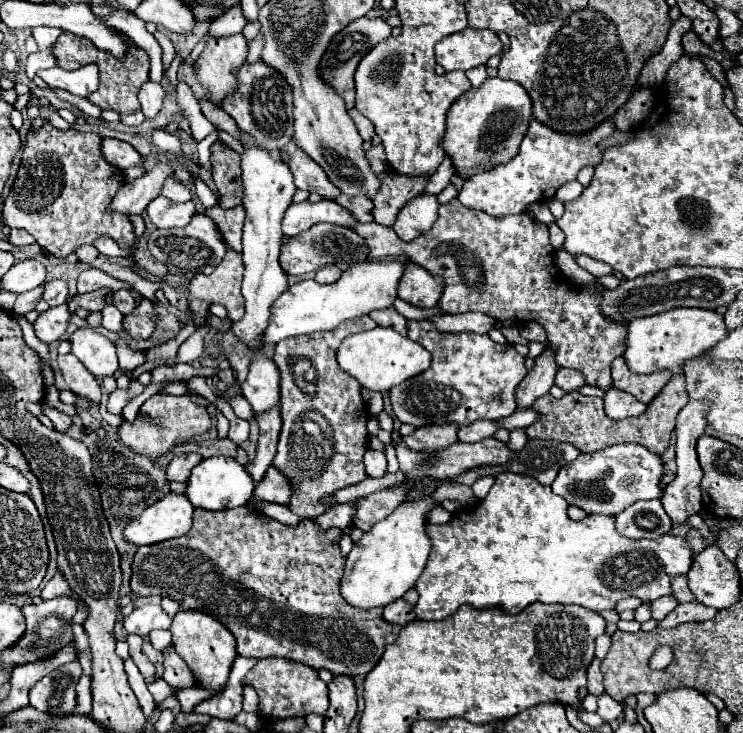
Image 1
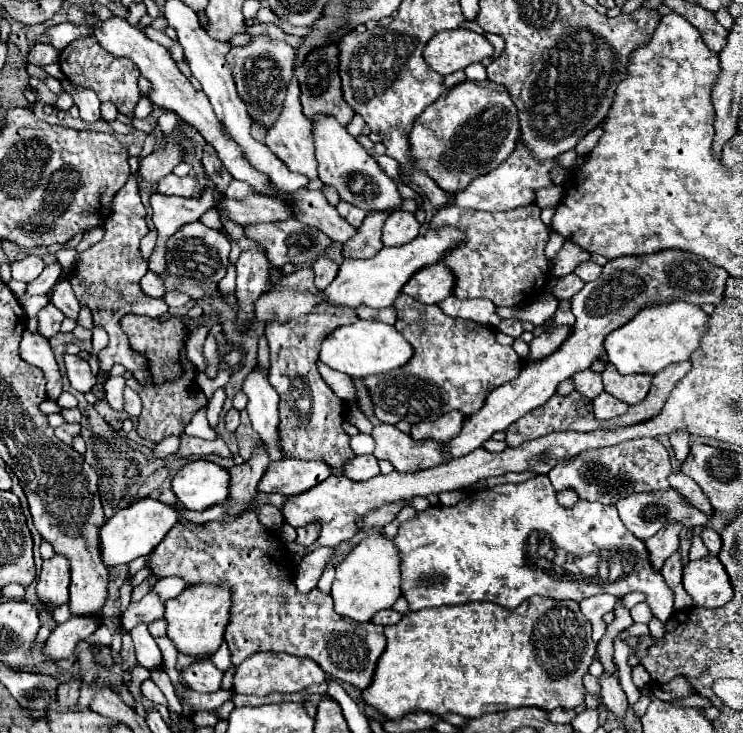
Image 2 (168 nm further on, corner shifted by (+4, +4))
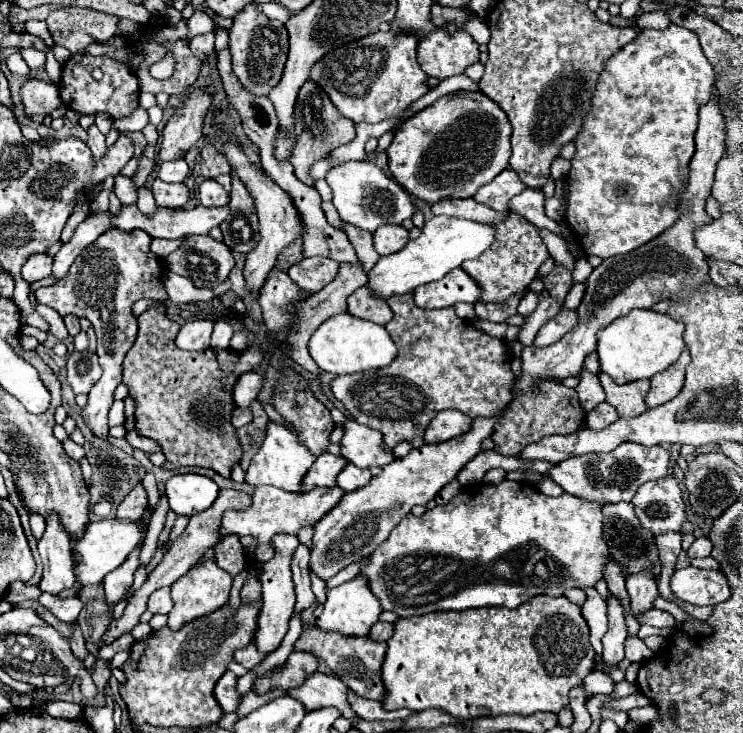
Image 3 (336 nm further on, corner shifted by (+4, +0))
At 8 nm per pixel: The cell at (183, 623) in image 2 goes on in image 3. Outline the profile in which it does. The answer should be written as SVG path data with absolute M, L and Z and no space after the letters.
M211 558L211 560L205 560L203 564L195 564L185 576L181 576L173 586L171 586L171 596L175 600L175 606L173 610L169 612L169 626L173 630L181 628L185 622L191 622L199 616L205 616L205 614L211 614L215 612L217 608L221 608L227 600L229 600L229 590L231 590L231 582L233 578L221 570L217 566L217 562Z

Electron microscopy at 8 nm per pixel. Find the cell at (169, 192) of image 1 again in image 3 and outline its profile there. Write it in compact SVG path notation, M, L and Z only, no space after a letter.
M161 180L153 182L153 196L157 206L183 208L189 202L189 188L185 184L167 184Z

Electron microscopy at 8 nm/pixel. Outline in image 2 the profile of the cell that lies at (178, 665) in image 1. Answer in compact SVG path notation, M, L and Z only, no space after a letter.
M199 660L193 662L189 668L183 668L181 676L185 684L195 692L215 692L221 686L223 672L219 672L211 660Z

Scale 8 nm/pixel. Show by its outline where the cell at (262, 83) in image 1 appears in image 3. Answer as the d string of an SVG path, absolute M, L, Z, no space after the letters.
M249 4L249 8L243 8L241 12L237 12L237 16L233 16L229 38L229 48L233 54L233 72L237 74L239 82L253 94L269 94L281 80L287 60L289 38L285 32L285 24L279 20L269 20L263 12L257 10L255 4Z

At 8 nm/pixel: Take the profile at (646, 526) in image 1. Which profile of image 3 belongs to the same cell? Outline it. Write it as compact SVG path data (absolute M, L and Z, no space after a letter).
M673 474L665 480L645 482L633 496L633 506L641 526L655 536L669 530L679 532L685 522L683 490Z

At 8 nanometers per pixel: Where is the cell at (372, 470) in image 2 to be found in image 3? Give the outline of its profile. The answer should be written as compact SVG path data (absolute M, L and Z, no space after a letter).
M347 464L341 470L341 476L337 476L337 486L343 488L345 492L357 490L361 486L365 486L371 480L371 472L369 470L361 470L355 464Z

